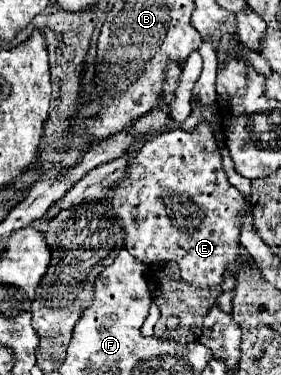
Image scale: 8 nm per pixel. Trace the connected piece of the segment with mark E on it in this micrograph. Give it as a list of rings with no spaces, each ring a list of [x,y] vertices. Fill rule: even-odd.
[[[200,123],[194,133],[178,129],[154,135],[144,143],[126,177],[114,189],[112,207],[124,227],[126,249],[138,261],[146,265],[176,261],[182,279],[195,287],[222,283],[224,271],[244,261],[238,221],[246,201],[222,171],[220,151],[208,123]],[[228,189],[232,194],[227,194]]]

